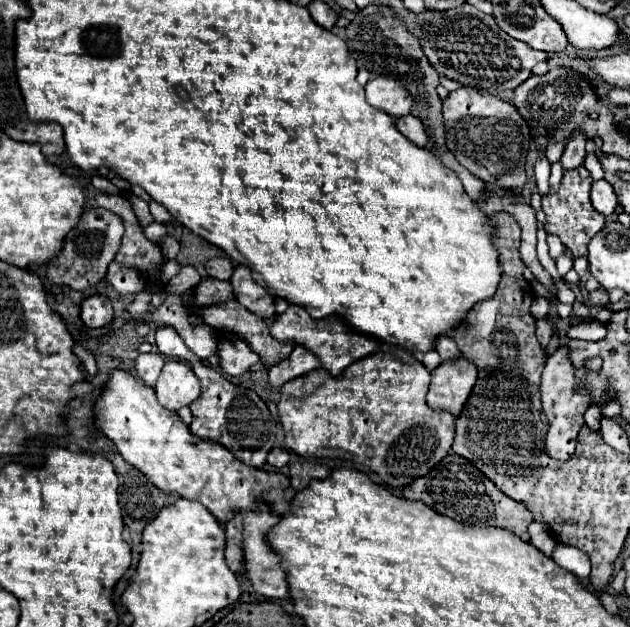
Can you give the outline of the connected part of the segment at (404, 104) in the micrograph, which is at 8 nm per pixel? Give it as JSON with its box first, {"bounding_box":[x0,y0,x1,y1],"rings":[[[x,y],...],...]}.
{"bounding_box":[365,76,413,118],"rings":[[[379,76],[375,80],[369,80],[365,84],[365,92],[367,92],[367,102],[371,106],[385,110],[393,118],[401,118],[401,116],[405,116],[405,114],[411,112],[413,98],[393,78]]]}

